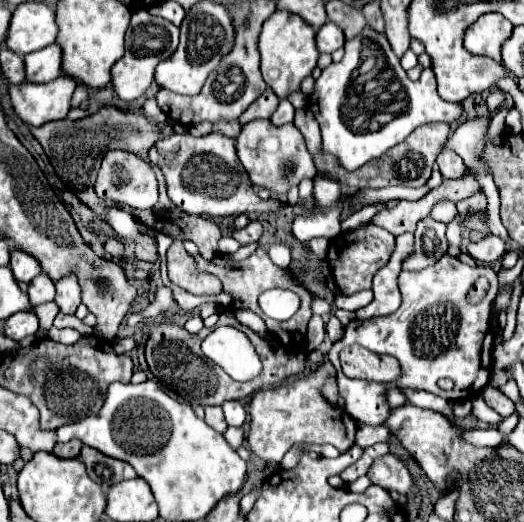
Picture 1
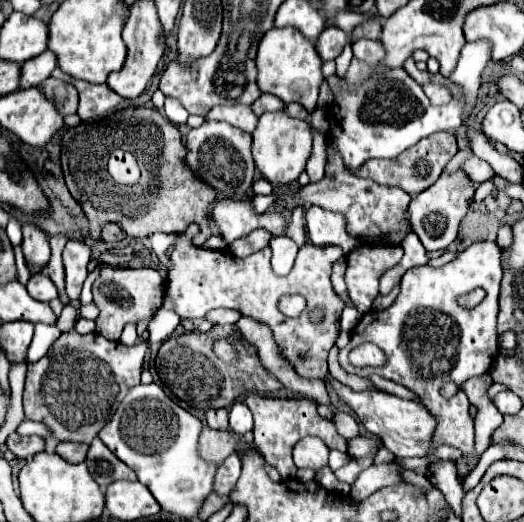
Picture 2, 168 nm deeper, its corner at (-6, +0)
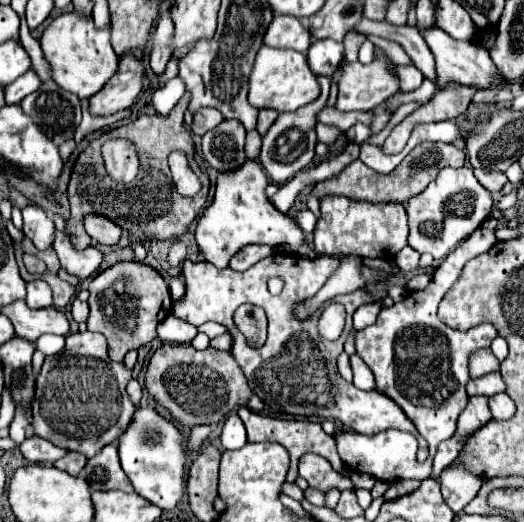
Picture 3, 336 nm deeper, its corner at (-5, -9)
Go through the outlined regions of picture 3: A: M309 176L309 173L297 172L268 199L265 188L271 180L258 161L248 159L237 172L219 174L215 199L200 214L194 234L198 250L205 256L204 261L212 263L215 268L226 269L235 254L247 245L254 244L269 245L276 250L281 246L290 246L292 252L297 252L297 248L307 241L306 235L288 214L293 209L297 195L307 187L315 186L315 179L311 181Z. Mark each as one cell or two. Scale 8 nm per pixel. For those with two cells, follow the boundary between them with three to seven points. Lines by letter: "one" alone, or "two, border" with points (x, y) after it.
A: two, border (270, 199), (269, 201), (278, 210), (287, 214)

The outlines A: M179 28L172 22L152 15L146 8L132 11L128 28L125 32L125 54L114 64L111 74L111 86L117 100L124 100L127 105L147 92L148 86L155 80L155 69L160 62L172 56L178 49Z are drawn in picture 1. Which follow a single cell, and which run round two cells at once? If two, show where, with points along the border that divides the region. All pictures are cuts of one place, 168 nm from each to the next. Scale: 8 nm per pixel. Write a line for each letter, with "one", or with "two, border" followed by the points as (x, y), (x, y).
A: one

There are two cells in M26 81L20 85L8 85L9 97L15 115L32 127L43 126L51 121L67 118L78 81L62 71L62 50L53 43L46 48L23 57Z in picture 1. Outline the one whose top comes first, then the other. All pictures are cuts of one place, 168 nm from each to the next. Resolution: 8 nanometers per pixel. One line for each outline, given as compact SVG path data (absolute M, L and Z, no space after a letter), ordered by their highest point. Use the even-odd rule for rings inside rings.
M53 43L46 48L23 57L26 68L26 81L47 83L57 78L62 71L62 50Z
M62 73L51 82L8 85L15 115L32 127L67 118L78 81Z

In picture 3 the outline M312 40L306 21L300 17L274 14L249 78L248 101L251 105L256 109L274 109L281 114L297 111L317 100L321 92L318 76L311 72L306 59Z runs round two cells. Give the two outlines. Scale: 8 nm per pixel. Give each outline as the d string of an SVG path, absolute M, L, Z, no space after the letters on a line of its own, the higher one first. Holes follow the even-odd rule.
M274 14L263 43L269 47L307 54L312 40L306 21L300 17Z
M262 45L257 52L249 78L248 101L256 109L274 109L278 113L294 112L317 100L319 89L318 76L314 75L307 64L306 54L293 49L278 49Z

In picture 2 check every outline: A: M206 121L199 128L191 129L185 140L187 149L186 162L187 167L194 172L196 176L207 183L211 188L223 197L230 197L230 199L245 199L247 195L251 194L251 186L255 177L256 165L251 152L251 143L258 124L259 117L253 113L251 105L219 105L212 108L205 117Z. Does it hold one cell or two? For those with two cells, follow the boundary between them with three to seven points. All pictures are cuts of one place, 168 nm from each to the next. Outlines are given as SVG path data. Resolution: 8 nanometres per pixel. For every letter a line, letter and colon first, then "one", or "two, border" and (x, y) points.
A: two, border (206, 120), (227, 121), (250, 133)

